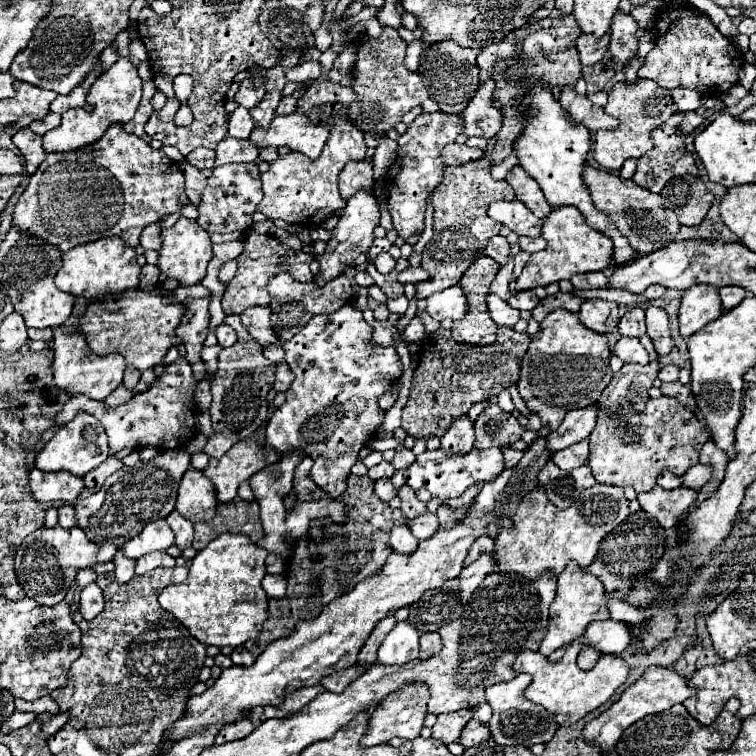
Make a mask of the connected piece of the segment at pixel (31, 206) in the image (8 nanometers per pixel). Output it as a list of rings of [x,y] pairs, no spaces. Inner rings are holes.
[[[114,123],[98,141],[98,149],[48,153],[36,173],[30,175],[30,183],[16,203],[14,225],[58,245],[64,253],[76,245],[112,235],[118,235],[130,247],[138,247],[138,235],[146,225],[156,223],[168,213],[180,213],[188,203],[190,201],[184,193],[184,175],[178,163],[170,161],[162,151],[152,149],[146,141],[126,133],[120,123]]]

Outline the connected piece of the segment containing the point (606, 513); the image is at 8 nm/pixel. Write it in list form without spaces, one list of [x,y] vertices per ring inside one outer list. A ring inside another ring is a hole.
[[[596,483],[594,487],[582,491],[582,499],[574,501],[568,509],[550,505],[546,489],[536,487],[520,501],[514,515],[514,527],[502,529],[496,537],[496,549],[502,557],[498,571],[532,579],[546,571],[560,575],[568,561],[576,561],[580,567],[586,567],[594,561],[600,541],[628,515],[628,499],[620,487]]]

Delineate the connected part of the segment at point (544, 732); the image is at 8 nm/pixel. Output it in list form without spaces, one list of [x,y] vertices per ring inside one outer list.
[[[522,673],[522,675],[516,675],[512,681],[496,683],[486,689],[488,705],[494,711],[488,727],[490,727],[492,739],[502,747],[504,745],[530,747],[534,743],[546,743],[546,741],[550,741],[554,731],[558,729],[558,725],[554,725],[554,719],[550,717],[550,713],[546,713],[546,709],[542,709],[542,705],[536,705],[524,697],[526,685],[530,685],[530,677],[526,677]]]

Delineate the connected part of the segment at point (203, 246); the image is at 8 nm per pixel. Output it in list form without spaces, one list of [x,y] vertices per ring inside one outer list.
[[[180,217],[174,227],[160,233],[162,247],[158,249],[158,269],[168,277],[176,279],[180,287],[184,285],[196,285],[206,275],[206,265],[212,259],[212,241],[210,235],[198,225],[196,219]]]

